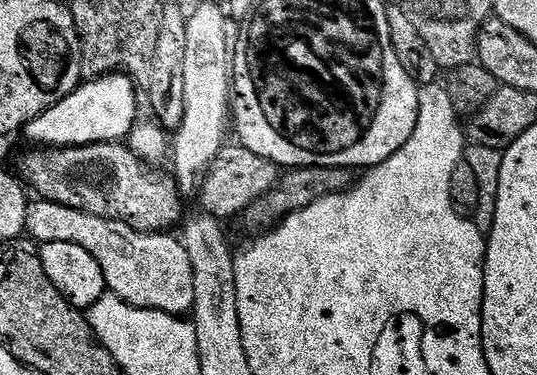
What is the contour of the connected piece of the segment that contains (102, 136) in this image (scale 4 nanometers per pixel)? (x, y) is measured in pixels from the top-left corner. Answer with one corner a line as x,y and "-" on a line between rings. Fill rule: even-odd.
111,73
101,79
83,82
71,95
64,97
52,109
36,117
24,129
34,143
42,143
43,148
83,147
93,143
117,143
125,140
139,122
138,95
134,83
126,73

